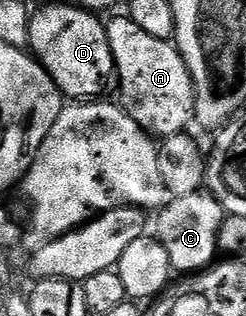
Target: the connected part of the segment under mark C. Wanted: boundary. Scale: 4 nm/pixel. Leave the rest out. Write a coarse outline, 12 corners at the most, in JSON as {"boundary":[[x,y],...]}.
{"boundary":[[209,191],[171,197],[157,239],[176,274],[216,260],[224,216]]}

